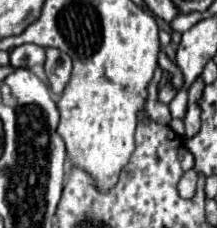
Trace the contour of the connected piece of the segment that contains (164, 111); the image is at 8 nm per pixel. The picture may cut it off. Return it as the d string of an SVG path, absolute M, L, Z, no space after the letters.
M158 66L154 72L152 81L150 81L150 85L148 85L148 99L146 99L144 109L146 109L146 113L148 113L154 121L168 125L170 119L172 119L172 117L170 117L170 109L168 109L168 105L164 105L164 103L158 101L158 81L161 80L162 73L163 70Z

